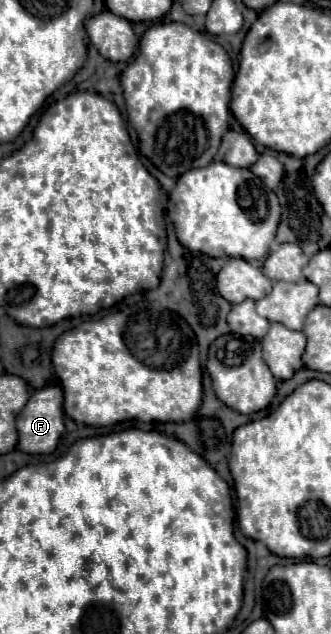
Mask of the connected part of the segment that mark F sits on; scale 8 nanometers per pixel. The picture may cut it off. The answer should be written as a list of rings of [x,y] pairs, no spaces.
[[[45,386],[35,390],[17,416],[19,450],[27,454],[51,454],[63,434],[63,390]]]

